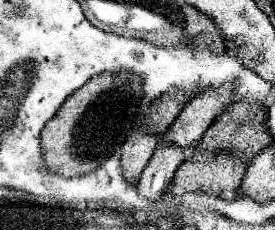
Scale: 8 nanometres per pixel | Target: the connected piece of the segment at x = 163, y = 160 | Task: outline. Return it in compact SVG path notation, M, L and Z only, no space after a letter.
M162 144L162 148L156 148L138 180L140 194L148 200L158 200L166 186L172 182L178 166L188 158L182 148L170 148L170 144Z

